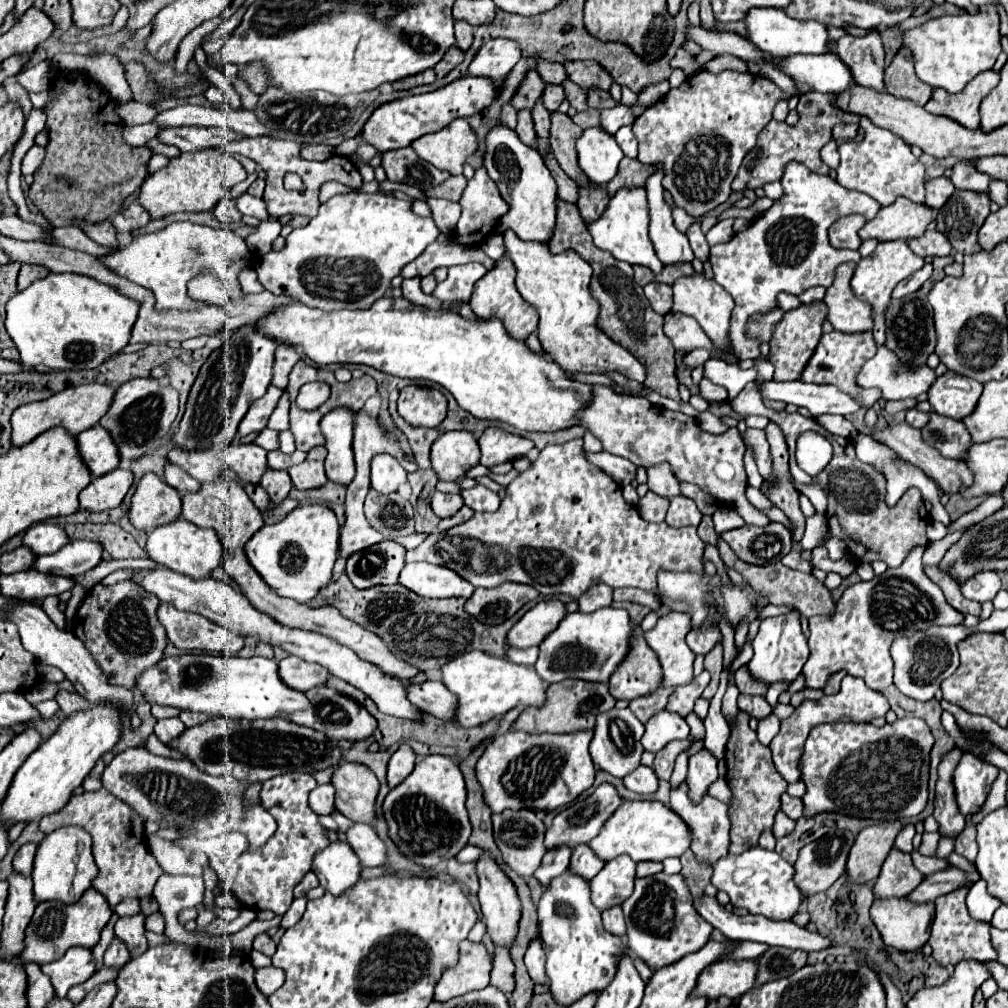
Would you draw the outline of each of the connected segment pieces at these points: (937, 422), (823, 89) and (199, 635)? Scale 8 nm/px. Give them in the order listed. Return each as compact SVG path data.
M932 413L932 421L922 429L922 437L948 459L968 459L972 439L960 421L948 421L948 417Z
M824 53L820 57L788 57L788 61L780 61L780 71L794 81L812 85L812 89L820 93L842 93L854 85L852 73L836 59L836 53Z
M168 603L158 607L158 619L164 625L168 639L174 647L186 651L220 651L236 655L244 647L244 637L216 625L196 613L184 613Z

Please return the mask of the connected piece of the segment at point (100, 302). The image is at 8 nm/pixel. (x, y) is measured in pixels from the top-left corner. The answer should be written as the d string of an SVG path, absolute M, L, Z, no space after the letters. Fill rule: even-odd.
M50 273L8 301L6 331L26 367L44 365L54 371L96 369L128 345L136 315L136 301L120 295L110 285L84 275Z

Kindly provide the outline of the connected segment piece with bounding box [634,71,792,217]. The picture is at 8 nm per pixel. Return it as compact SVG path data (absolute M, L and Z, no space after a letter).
M700 71L688 77L684 85L672 89L658 103L648 107L642 117L634 121L634 135L640 143L638 161L646 165L660 163L664 167L662 185L672 195L674 207L684 209L690 217L702 217L730 197L730 185L742 165L742 159L756 147L758 133L772 119L774 105L790 97L790 93L784 93L770 79L760 75L740 71L722 71L714 75Z

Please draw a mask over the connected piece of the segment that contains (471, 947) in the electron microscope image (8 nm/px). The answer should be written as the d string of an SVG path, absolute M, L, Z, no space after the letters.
M460 941L458 963L442 973L434 989L434 1001L450 1001L470 991L484 989L490 981L492 963L482 943Z

